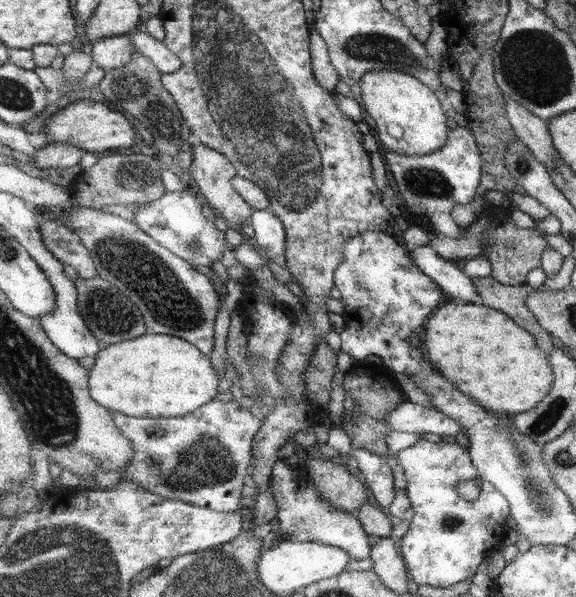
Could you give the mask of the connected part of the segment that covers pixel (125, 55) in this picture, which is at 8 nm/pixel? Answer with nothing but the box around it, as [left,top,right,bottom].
[91,35,135,69]

